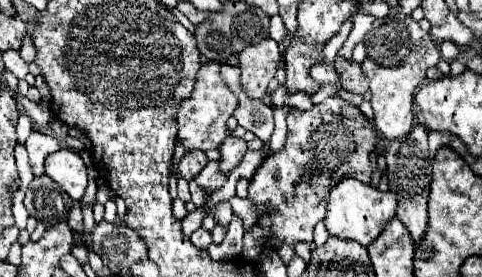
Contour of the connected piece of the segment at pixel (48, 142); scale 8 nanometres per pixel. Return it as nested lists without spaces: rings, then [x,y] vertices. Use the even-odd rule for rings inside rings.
[[[32,131],[30,137],[26,139],[26,151],[30,155],[30,167],[34,171],[34,175],[42,175],[44,173],[44,159],[60,149],[60,141],[52,135],[40,133],[40,131]]]

